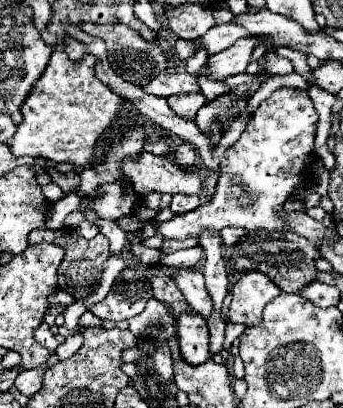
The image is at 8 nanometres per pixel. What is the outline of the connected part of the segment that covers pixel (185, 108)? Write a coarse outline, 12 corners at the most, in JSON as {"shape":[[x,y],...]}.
{"shape":[[176,94],[170,108],[186,120],[194,120],[206,98],[202,94]]}

